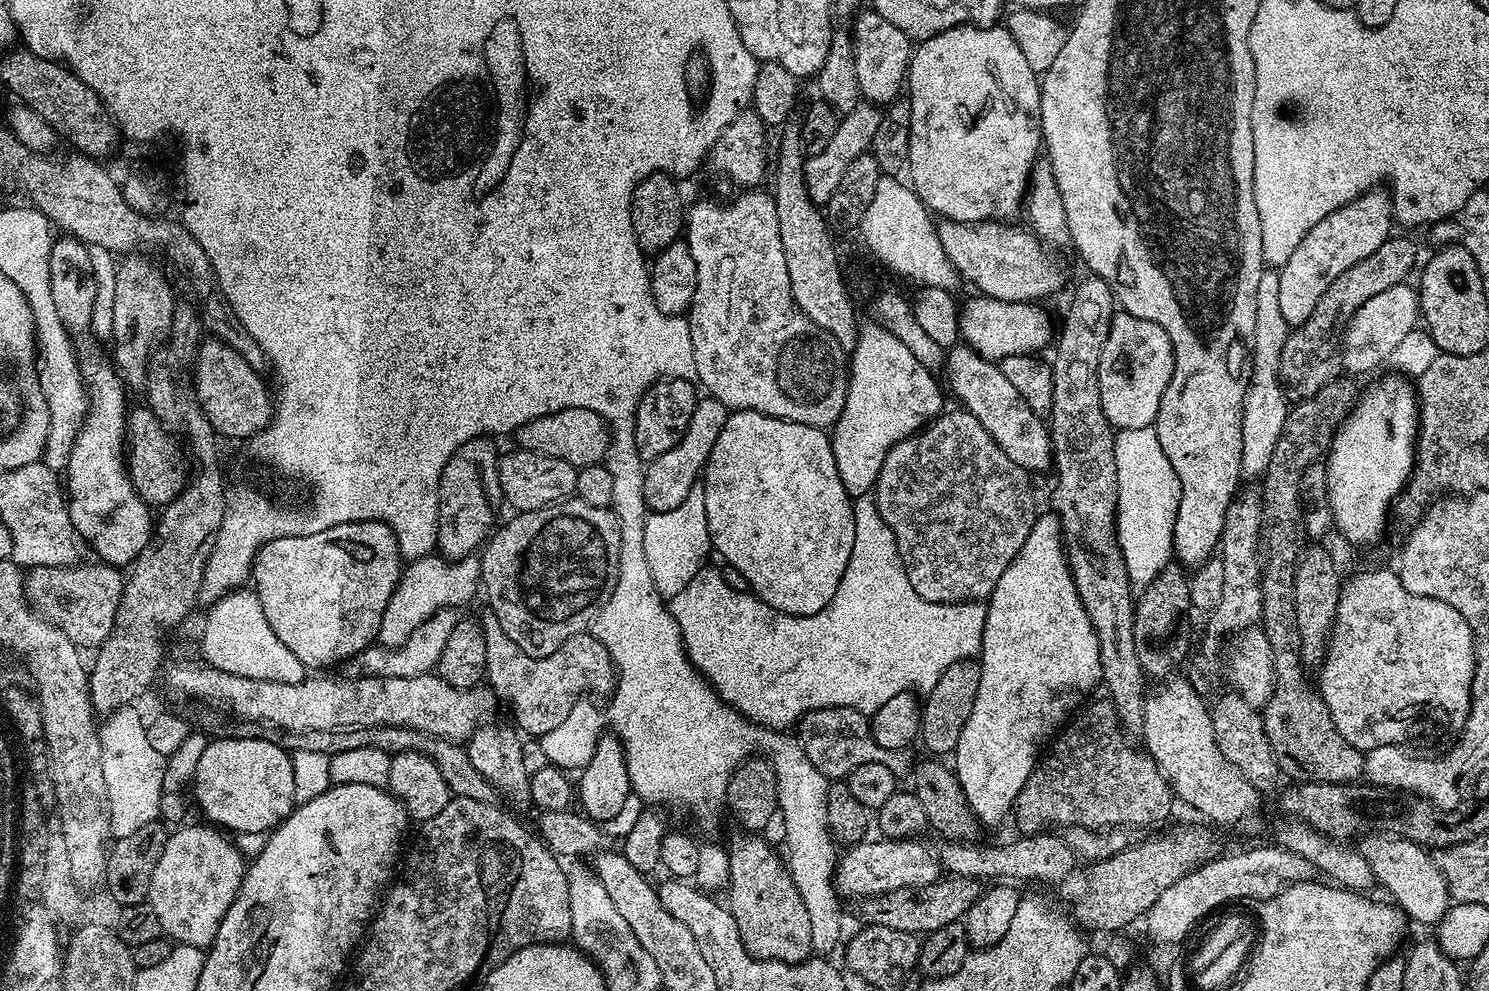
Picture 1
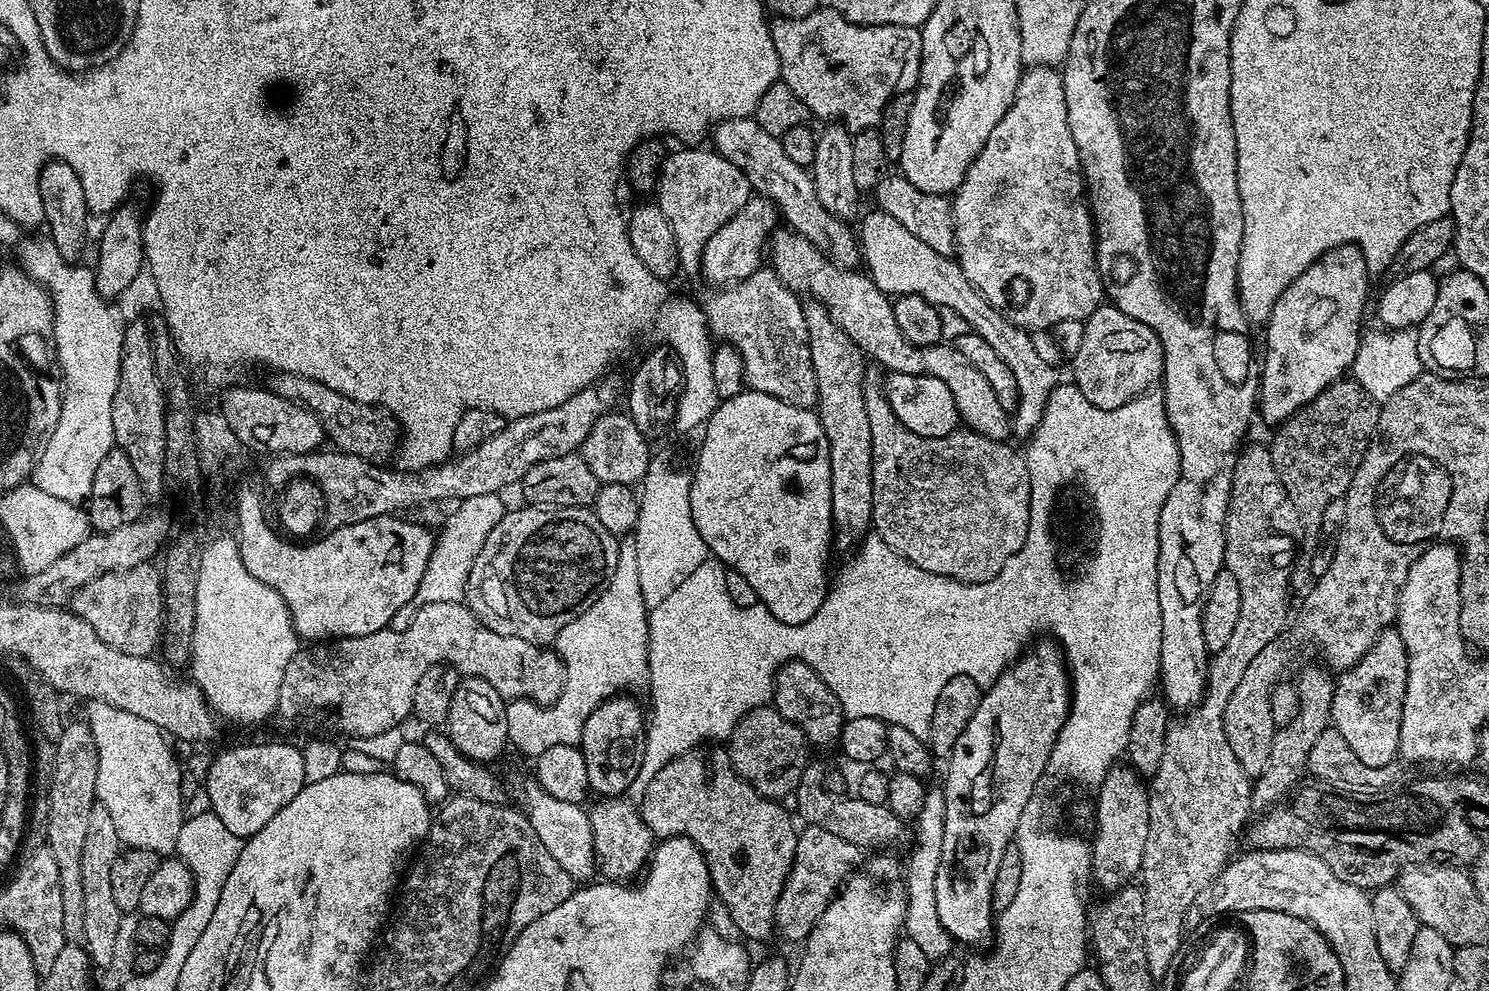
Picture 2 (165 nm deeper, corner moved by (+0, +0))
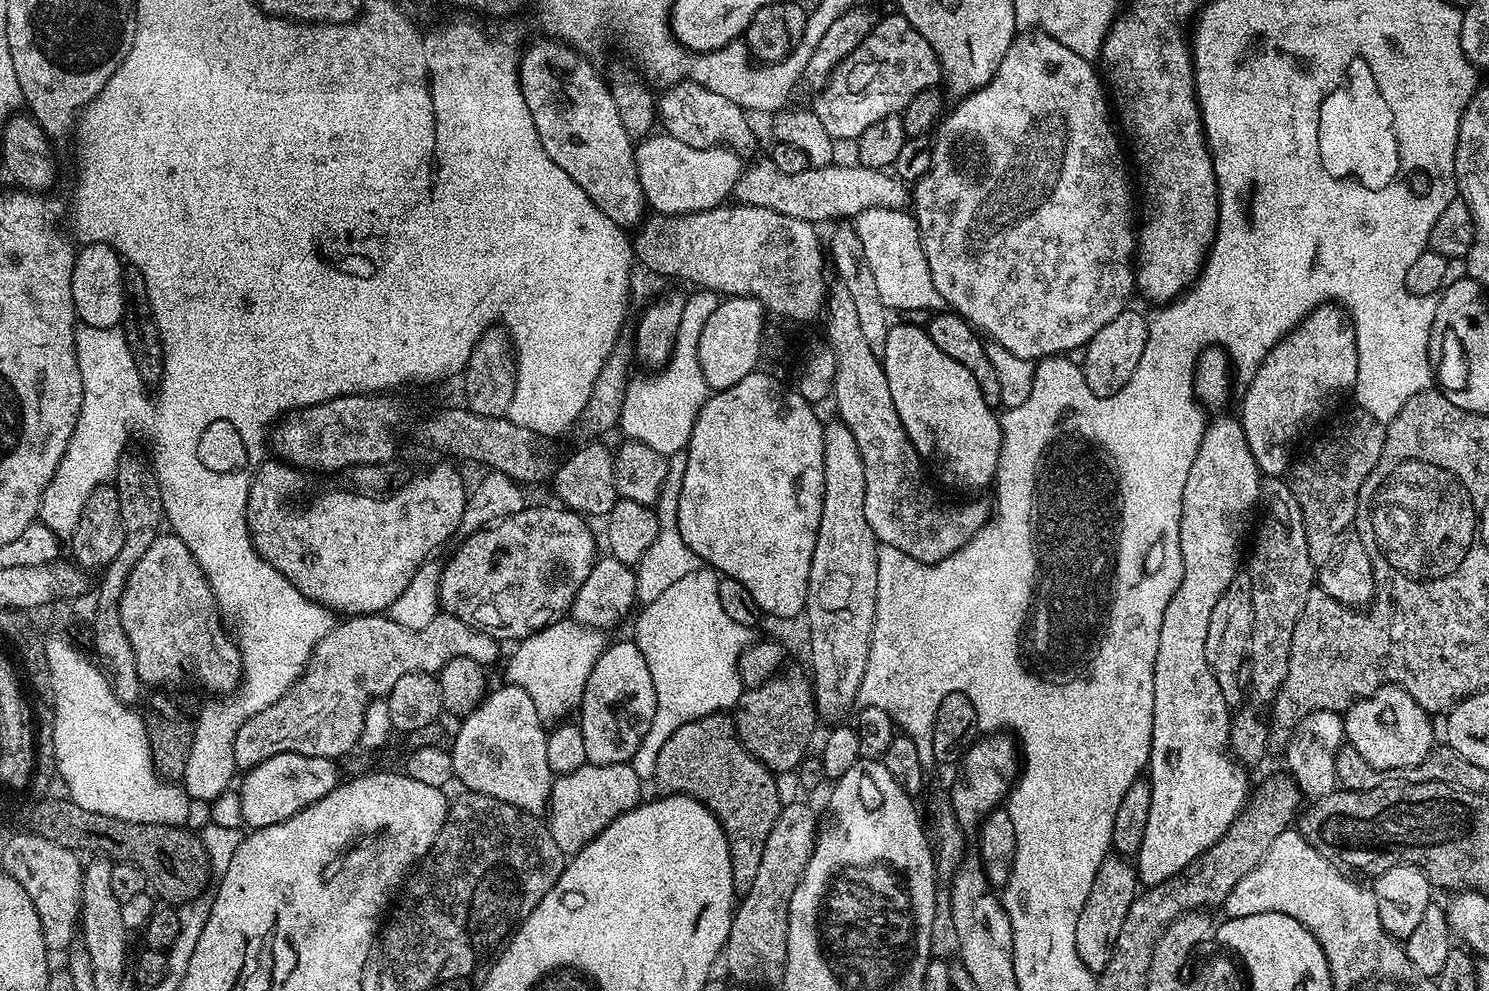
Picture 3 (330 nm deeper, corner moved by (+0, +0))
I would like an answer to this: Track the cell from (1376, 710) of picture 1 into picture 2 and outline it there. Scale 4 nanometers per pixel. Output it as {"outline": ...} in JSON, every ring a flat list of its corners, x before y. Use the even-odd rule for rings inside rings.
{"outline":[[1396,630,1381,632,1357,664,1339,673,1332,703,1332,724,1366,766,1386,766,1397,755,1407,673,1406,646]]}

